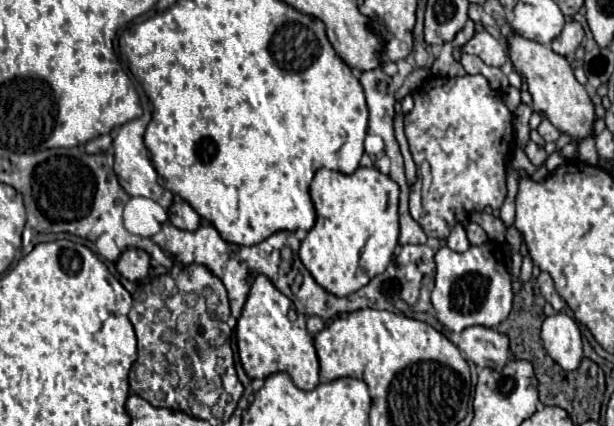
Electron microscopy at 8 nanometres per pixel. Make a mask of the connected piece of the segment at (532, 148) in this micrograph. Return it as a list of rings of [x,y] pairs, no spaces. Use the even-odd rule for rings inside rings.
[[[532,140],[526,144],[524,152],[526,152],[526,156],[530,158],[530,162],[532,162],[532,164],[536,164],[536,166],[544,164],[544,160],[546,160],[546,156],[548,156],[548,154],[544,152],[544,148],[542,148],[542,146],[538,146],[538,144],[534,144]]]

